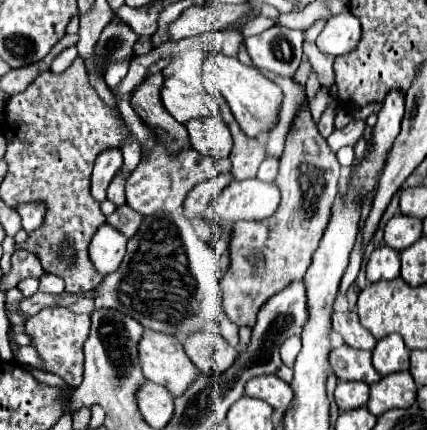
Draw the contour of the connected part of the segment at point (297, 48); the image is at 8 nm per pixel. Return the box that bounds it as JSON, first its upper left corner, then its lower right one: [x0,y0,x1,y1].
[244,26,302,76]

